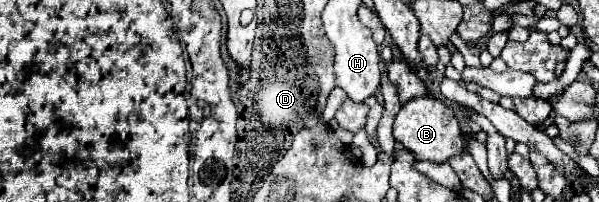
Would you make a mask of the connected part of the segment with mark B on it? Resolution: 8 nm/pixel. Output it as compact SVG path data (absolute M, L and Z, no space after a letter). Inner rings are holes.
M418 97L404 103L394 121L394 139L416 155L418 161L432 161L432 163L446 163L450 157L460 155L464 151L464 139L458 127L458 119L454 111L444 105L440 99L434 97Z

